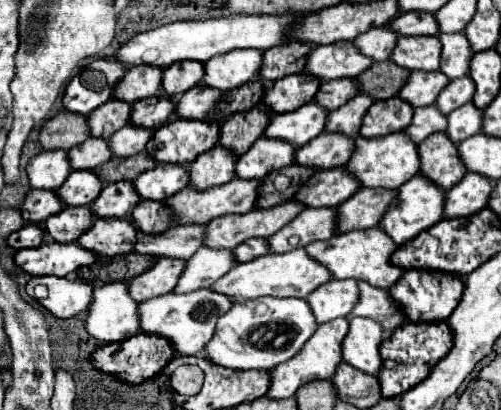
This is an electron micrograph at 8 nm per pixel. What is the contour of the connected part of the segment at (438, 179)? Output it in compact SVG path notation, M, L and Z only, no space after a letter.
M436 133L426 137L418 145L420 157L420 175L424 175L430 183L448 191L460 177L464 175L464 165L460 165L460 157L456 153L456 145L444 137L444 133Z

